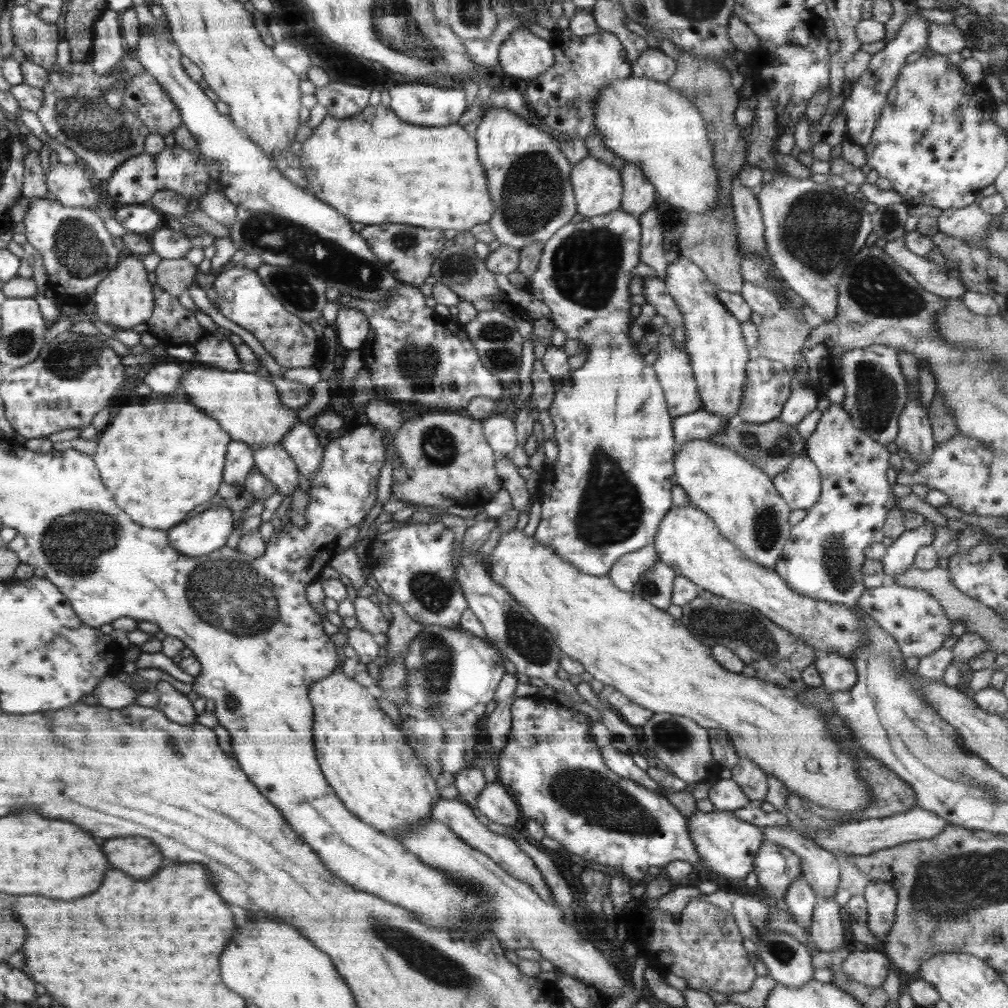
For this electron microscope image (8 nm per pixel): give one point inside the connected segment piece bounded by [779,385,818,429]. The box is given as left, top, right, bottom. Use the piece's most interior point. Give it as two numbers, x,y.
803,400

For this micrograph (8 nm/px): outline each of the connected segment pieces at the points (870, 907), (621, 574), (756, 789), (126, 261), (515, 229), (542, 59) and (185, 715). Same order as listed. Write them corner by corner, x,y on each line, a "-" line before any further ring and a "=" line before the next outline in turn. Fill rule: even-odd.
870,882
862,896
867,903
868,931
880,942
885,942
895,920
896,890
886,882
=
651,543
618,558
607,575
616,588
631,592
639,576
656,561
660,561
659,556
=
740,758
731,772
731,779
738,783
750,801
765,800
768,792
767,774
755,762
=
131,254
122,258
121,263
98,284
93,300
96,305
95,317
115,330
132,329
132,326
146,323
152,318
153,307
156,306
153,298
153,285
147,279
142,258
135,258
=
505,108
485,110
480,116
474,137
479,161
486,173
486,186
495,204
494,212
488,222
495,240
516,250
530,243
542,243
544,246
545,242
557,230
570,223
577,213
577,202
570,181
573,164
560,152
558,142
548,132
543,128
529,125
516,113
=
527,29
514,30
499,49
501,73
532,79
555,63
553,46
=
158,681
157,683
159,701
156,708
160,709
166,718
178,724
194,724
197,722
193,702
184,693
174,689
167,681

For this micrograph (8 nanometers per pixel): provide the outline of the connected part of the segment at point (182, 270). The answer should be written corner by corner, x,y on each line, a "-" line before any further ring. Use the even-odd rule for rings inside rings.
186,257
175,259
162,259
155,269
157,284
166,292
178,297
178,294
186,292
188,286
194,280
194,266

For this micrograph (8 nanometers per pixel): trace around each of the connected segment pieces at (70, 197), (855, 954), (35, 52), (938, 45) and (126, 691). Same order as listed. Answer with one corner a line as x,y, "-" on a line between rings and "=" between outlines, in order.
73,163
50,165
46,172
46,185
50,196
64,205
84,208
108,206
100,201
100,192
86,176
84,167
=
853,945
850,954
840,965
842,970
856,983
882,987
888,972
892,969
890,959
884,950
874,950
=
25,4
16,5
11,10
11,27
14,44
22,49
27,60
49,70
56,62
59,40
56,23
40,20
=
952,22
950,24
929,23
927,47
938,55
961,52
966,48
962,32
=
112,676
102,679
93,695
98,700
98,704
106,708
123,708
133,704
137,696
145,690
133,689
130,685
116,680

